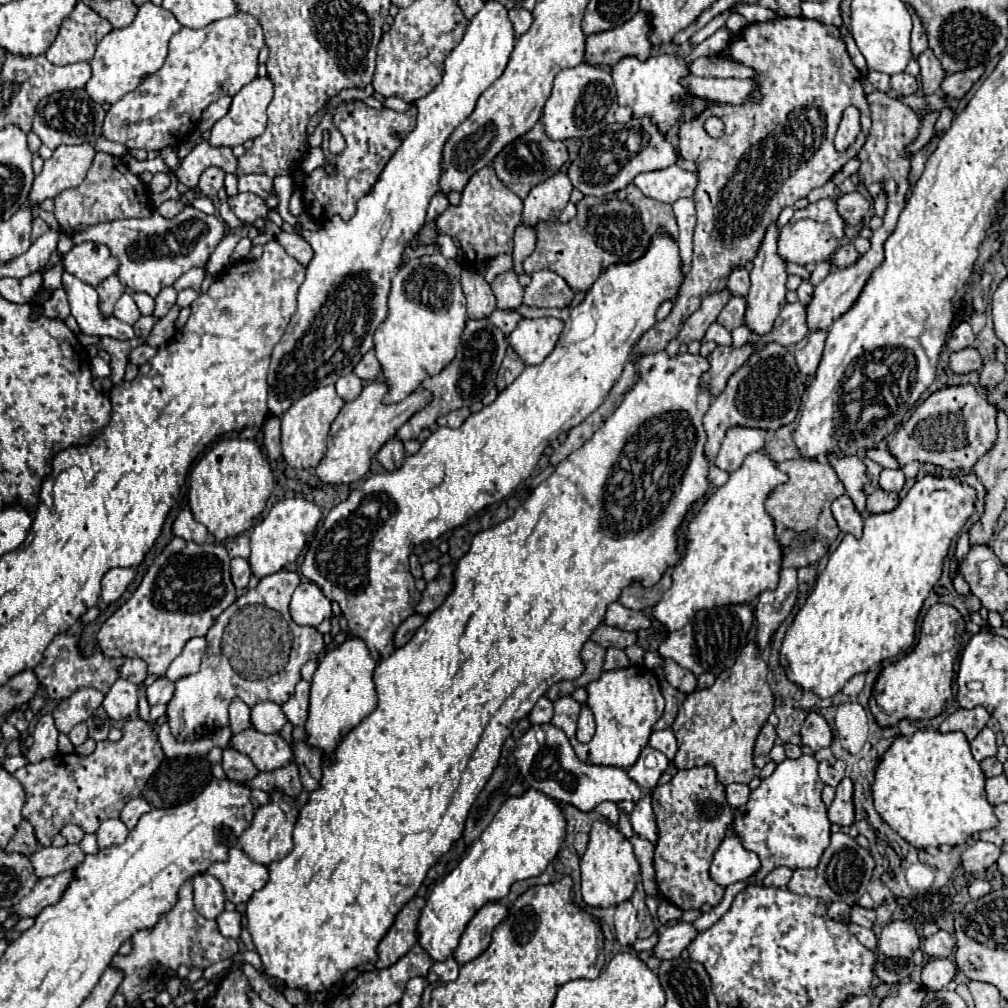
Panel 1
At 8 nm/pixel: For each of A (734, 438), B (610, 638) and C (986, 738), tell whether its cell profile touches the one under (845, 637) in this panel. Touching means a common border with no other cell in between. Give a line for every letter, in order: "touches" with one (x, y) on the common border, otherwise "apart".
A: apart
B: apart
C: apart

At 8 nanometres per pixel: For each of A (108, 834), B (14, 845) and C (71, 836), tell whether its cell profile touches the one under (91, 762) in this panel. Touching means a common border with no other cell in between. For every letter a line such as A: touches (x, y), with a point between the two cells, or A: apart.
A: touches (102, 821)
B: touches (33, 830)
C: touches (75, 824)

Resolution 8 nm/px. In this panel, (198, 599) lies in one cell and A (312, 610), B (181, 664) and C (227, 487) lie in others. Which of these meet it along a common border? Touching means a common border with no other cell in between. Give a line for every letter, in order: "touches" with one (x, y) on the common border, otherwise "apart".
A: apart
B: touches (181, 651)
C: touches (216, 541)

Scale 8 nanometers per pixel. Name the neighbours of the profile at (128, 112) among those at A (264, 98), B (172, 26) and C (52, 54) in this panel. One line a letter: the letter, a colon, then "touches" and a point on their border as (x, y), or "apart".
A: touches (244, 85)
B: touches (151, 73)
C: apart

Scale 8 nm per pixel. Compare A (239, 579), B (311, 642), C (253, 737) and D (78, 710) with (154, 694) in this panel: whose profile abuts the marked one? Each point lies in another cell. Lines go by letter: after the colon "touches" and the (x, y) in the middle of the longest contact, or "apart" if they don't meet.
A: apart
B: touches (173, 693)
C: apart
D: apart

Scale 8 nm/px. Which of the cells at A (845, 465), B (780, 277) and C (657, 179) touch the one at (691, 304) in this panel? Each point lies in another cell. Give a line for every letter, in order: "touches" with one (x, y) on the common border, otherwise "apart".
A: apart
B: touches (762, 240)
C: touches (696, 184)

